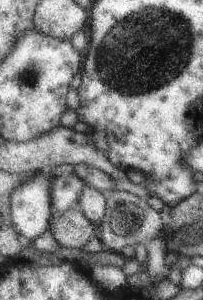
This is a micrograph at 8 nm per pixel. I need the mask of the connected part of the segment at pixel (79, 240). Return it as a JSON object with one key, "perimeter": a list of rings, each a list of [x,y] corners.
{"perimeter":[[[72,207],[54,220],[53,216],[49,230],[61,246],[80,249],[94,236],[92,221],[79,208]]]}

